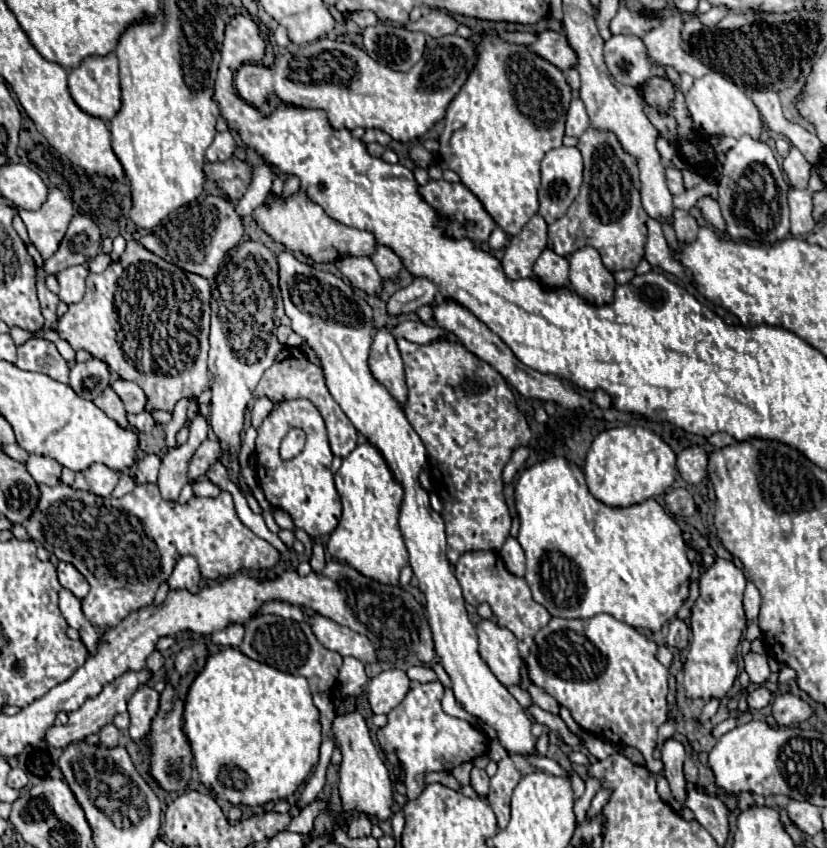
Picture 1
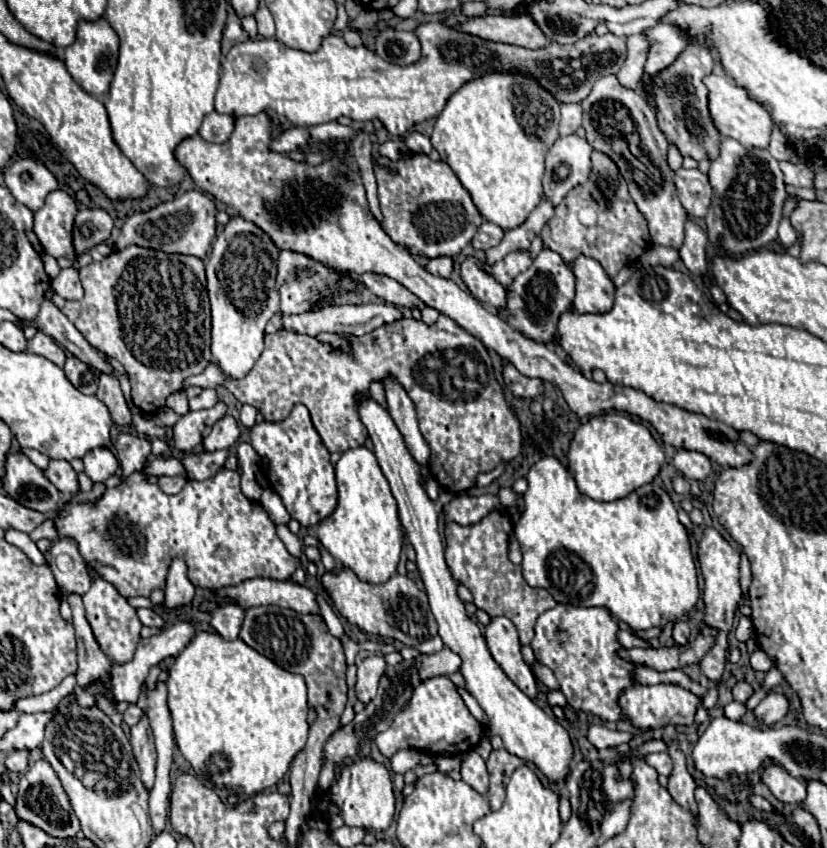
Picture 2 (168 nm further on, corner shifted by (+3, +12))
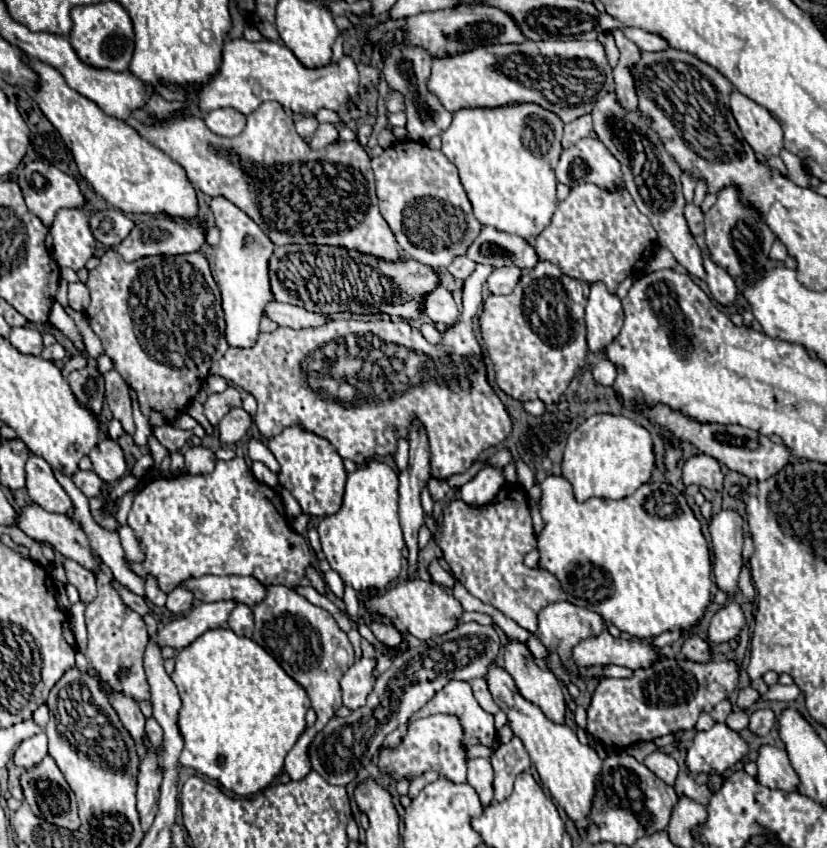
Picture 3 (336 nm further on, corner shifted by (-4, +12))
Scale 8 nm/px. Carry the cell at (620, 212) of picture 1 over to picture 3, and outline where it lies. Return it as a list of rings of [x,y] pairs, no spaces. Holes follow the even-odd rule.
[[[586,184],[584,188],[572,188],[568,198],[558,204],[552,222],[544,228],[542,234],[536,236],[536,252],[540,260],[550,260],[562,268],[564,274],[584,280],[584,282],[596,282],[602,280],[608,288],[608,292],[616,292],[618,284],[640,270],[646,268],[650,262],[654,250],[658,248],[656,242],[656,230],[652,228],[650,220],[636,208],[634,200],[626,192],[624,186],[618,186],[618,190],[602,190],[600,186]]]

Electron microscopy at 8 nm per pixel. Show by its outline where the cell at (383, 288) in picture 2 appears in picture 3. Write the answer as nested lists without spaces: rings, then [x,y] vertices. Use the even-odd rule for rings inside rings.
[[[438,284],[430,294],[422,296],[422,314],[432,322],[444,322],[450,326],[458,318],[458,308],[452,294],[442,284]]]

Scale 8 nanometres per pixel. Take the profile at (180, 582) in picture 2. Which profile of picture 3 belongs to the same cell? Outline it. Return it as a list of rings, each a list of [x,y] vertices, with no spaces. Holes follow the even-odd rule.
[[[178,586],[178,588],[174,588],[174,590],[168,594],[166,608],[172,610],[174,614],[178,614],[178,612],[188,612],[192,606],[194,606],[194,594],[190,594],[190,590]]]

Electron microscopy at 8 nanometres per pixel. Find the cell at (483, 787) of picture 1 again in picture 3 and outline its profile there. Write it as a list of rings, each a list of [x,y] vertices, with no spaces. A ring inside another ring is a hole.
[[[488,758],[468,760],[468,784],[478,792],[480,802],[484,806],[492,802],[492,780],[494,780],[494,770]]]

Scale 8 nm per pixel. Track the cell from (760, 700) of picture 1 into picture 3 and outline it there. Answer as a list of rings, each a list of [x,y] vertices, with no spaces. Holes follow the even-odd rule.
[[[752,686],[742,688],[742,690],[740,690],[740,694],[738,694],[738,702],[736,702],[736,706],[738,706],[738,708],[742,708],[742,710],[752,708],[752,706],[756,704],[756,700],[758,700],[758,698],[760,698],[760,694],[758,694]]]

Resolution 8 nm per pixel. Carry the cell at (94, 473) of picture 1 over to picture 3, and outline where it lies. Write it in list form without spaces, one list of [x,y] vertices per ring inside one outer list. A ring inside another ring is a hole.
[[[104,436],[92,450],[90,450],[90,460],[94,464],[94,472],[104,480],[104,482],[118,482],[126,474],[126,460],[122,454],[122,448],[118,442],[110,440]]]

